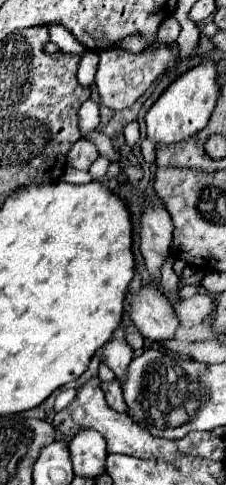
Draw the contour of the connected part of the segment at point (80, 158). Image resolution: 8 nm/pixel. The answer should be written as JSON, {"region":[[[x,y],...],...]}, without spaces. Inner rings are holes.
{"region":[[[80,139],[78,143],[74,143],[72,151],[68,153],[68,165],[82,171],[88,171],[96,159],[98,159],[98,149],[92,141],[86,141],[86,139]]]}

